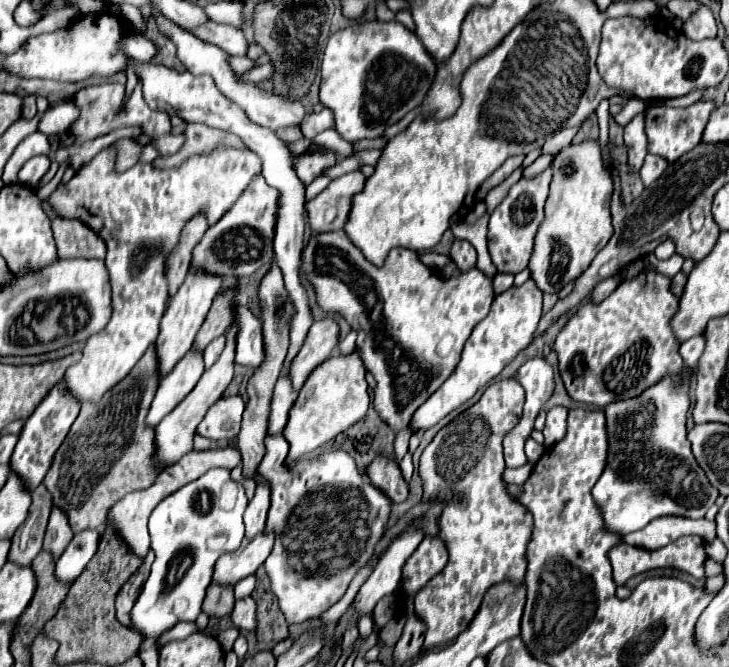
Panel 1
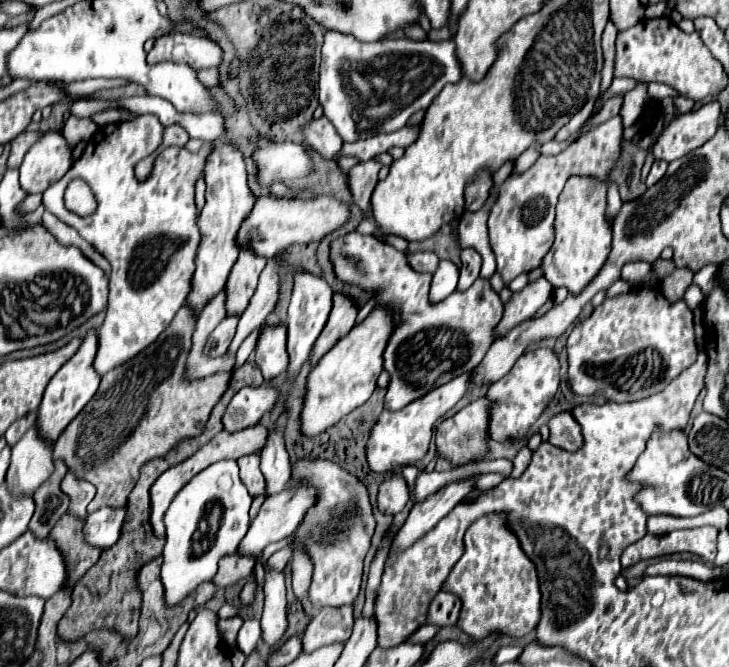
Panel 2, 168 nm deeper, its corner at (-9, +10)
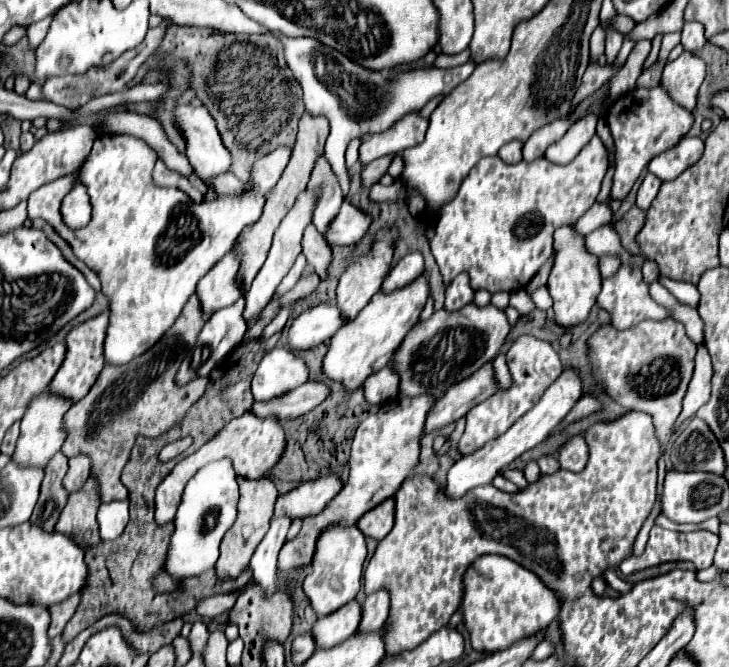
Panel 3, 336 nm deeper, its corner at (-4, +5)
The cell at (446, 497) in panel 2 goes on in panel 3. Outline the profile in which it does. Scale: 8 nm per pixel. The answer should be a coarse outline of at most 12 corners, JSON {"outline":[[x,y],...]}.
{"outline":[[567,366],[509,432],[461,456],[447,494],[491,480],[543,442],[581,398]]}

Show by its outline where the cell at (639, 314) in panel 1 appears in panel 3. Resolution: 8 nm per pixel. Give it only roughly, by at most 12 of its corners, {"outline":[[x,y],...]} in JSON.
{"outline":[[675,320],[589,338],[595,378],[673,434],[697,346]]}

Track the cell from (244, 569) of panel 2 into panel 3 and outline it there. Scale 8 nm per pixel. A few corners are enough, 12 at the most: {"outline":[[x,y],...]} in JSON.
{"outline":[[239,478],[237,520],[221,542],[219,578],[237,578],[269,530],[277,488]]}

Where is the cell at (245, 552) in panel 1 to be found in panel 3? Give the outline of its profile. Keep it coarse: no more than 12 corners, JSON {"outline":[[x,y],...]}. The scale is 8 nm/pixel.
{"outline":[[337,474],[277,498],[275,518],[319,514],[339,494]]}

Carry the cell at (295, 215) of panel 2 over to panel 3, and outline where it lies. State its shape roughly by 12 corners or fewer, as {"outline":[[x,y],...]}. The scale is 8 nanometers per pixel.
{"outline":[[345,200],[327,242],[357,244],[373,218]]}

